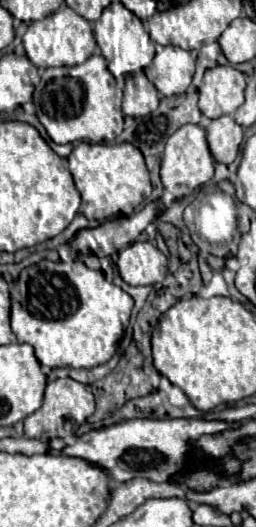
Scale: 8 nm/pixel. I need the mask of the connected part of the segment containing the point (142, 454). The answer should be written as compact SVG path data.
M134 418L124 420L114 426L100 430L90 430L80 436L76 444L64 446L62 454L84 458L92 464L98 464L108 470L116 482L130 482L132 478L148 478L152 482L168 482L176 472L182 472L186 464L186 454L190 452L190 440L200 438L202 434L218 434L238 424L226 424L220 420L200 420L200 418L174 418L174 420L152 420L152 418Z

